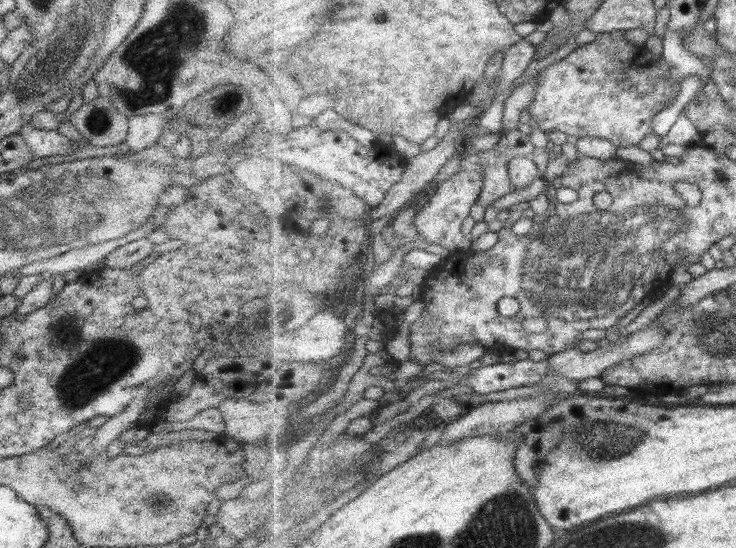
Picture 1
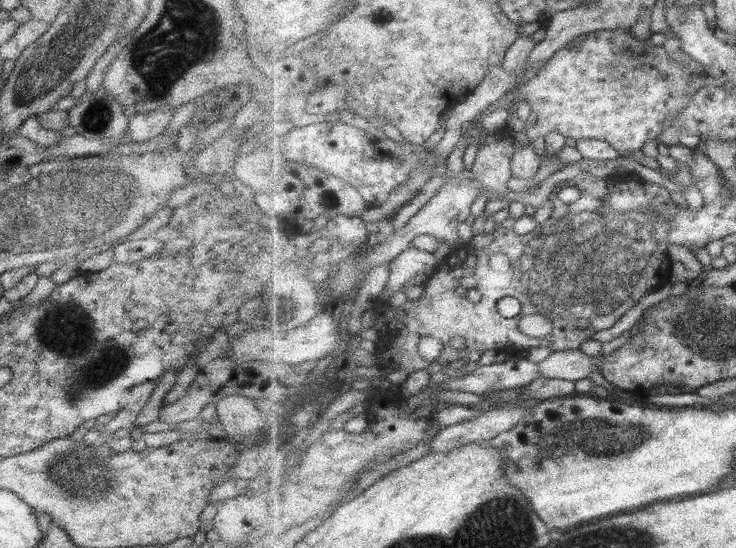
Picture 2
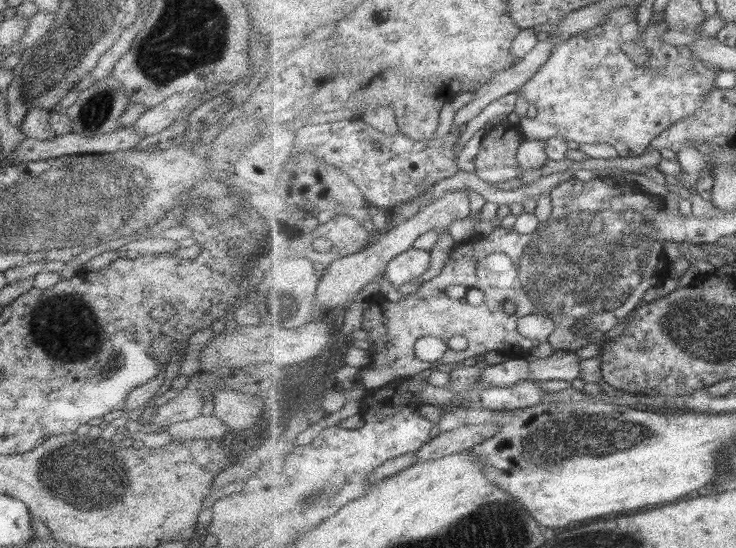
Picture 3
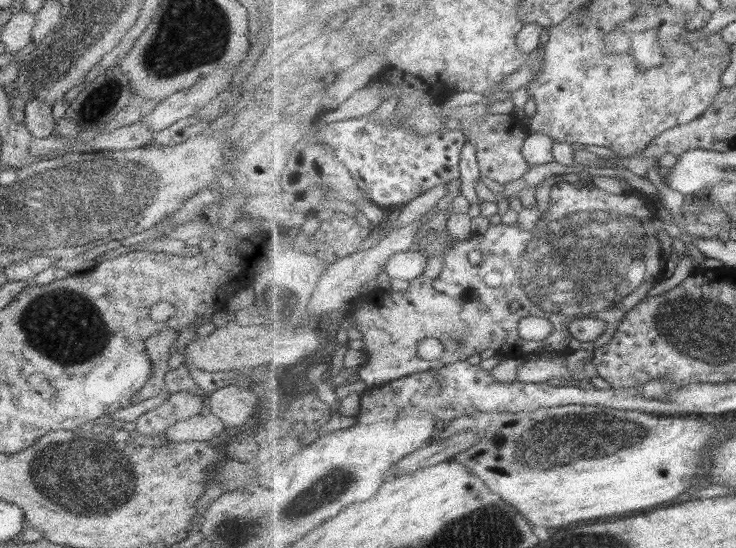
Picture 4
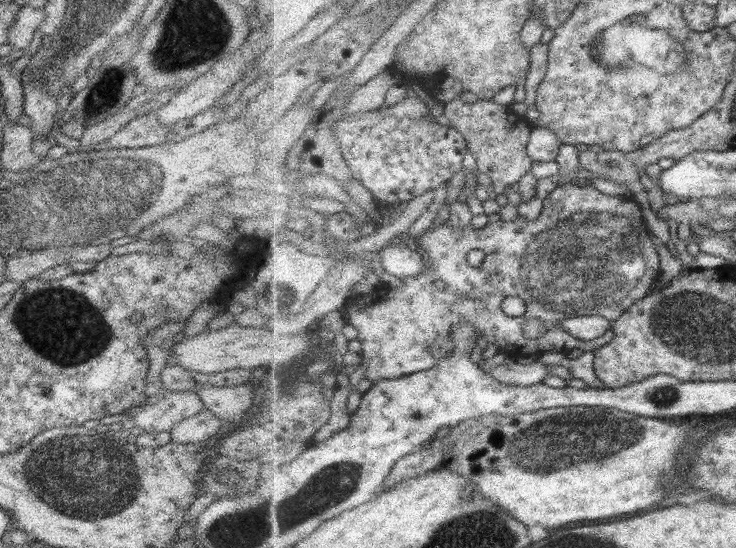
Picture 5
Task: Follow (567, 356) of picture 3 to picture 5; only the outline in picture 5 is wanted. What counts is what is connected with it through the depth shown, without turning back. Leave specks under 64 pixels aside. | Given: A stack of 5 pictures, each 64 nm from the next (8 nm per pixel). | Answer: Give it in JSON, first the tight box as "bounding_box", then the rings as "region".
{"bounding_box":[478,356,549,387],"region":[[[481,356],[481,360],[478,363],[480,367],[487,371],[487,374],[491,374],[496,377],[499,382],[503,384],[509,384],[509,386],[517,387],[529,387],[539,384],[547,378],[549,370],[547,365],[537,361],[533,364],[521,364],[511,362],[507,365],[497,365],[496,367],[490,367],[487,358]]]}

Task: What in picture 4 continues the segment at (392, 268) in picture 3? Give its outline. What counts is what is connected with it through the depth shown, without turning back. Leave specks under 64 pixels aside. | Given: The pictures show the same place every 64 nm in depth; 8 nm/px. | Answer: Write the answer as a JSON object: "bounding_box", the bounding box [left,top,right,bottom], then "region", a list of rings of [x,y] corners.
{"bounding_box":[385,249,428,282],"region":[[[416,249],[407,252],[395,252],[386,264],[385,275],[391,279],[411,282],[423,276],[428,256],[418,253]]]}

